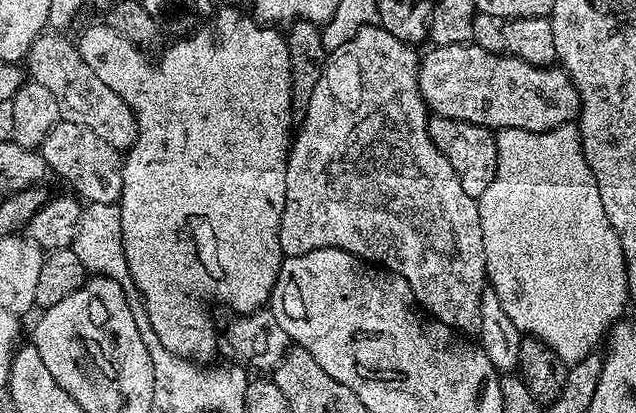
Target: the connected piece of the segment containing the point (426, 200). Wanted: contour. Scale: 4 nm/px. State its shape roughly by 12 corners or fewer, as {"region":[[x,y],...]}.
{"region":[[328,52],[287,154],[287,257],[344,249],[481,327],[479,207],[421,57]]}

